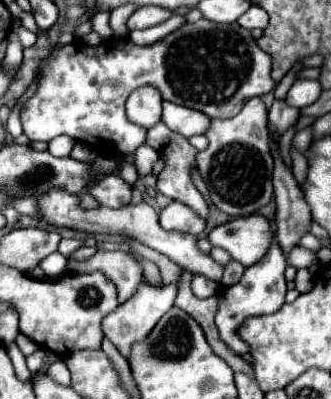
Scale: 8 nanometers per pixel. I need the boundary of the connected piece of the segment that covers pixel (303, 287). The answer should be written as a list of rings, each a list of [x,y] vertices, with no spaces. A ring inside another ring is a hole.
[[[299,269],[295,277],[295,289],[299,293],[307,293],[313,287],[313,275],[307,269]]]

